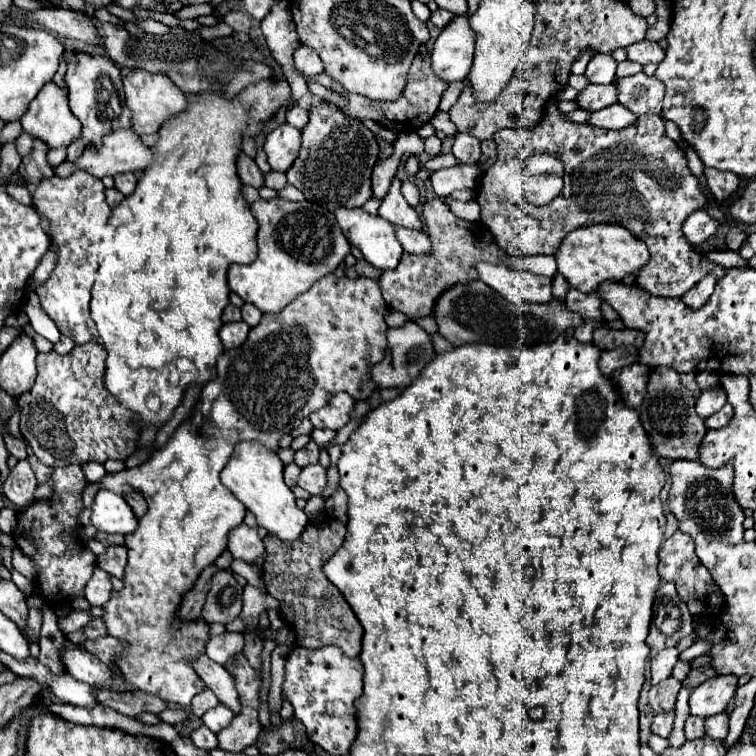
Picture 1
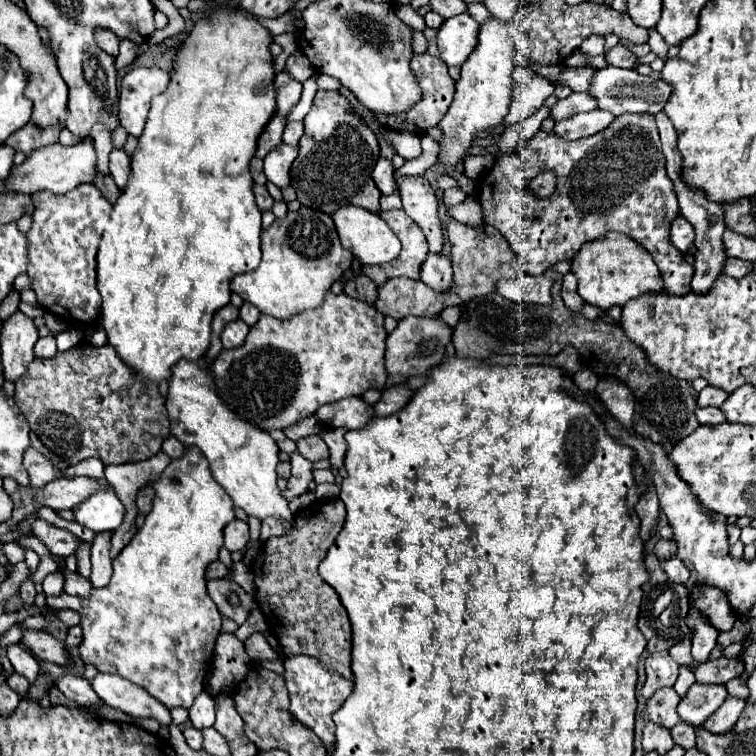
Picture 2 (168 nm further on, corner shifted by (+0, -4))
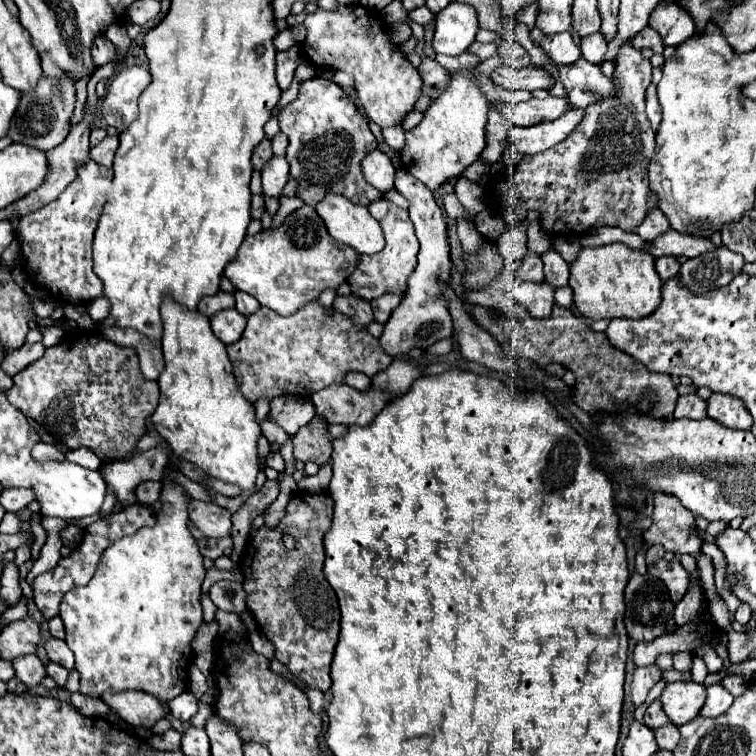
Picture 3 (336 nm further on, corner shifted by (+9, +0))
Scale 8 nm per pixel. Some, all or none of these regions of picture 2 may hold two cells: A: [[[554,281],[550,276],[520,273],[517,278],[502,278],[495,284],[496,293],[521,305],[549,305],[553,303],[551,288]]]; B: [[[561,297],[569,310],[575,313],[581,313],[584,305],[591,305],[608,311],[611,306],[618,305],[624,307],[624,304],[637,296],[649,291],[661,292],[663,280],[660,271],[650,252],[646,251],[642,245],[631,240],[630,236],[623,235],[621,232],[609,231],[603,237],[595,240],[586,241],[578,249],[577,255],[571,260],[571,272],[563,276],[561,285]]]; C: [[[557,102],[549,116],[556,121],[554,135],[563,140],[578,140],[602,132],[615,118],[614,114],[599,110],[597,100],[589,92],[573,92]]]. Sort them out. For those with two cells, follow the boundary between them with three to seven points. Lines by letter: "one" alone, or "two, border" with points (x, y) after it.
A: one
B: two, border (571, 270), (571, 273), (576, 278), (576, 292), (585, 304)
C: two, border (597, 109), (584, 111), (556, 121)

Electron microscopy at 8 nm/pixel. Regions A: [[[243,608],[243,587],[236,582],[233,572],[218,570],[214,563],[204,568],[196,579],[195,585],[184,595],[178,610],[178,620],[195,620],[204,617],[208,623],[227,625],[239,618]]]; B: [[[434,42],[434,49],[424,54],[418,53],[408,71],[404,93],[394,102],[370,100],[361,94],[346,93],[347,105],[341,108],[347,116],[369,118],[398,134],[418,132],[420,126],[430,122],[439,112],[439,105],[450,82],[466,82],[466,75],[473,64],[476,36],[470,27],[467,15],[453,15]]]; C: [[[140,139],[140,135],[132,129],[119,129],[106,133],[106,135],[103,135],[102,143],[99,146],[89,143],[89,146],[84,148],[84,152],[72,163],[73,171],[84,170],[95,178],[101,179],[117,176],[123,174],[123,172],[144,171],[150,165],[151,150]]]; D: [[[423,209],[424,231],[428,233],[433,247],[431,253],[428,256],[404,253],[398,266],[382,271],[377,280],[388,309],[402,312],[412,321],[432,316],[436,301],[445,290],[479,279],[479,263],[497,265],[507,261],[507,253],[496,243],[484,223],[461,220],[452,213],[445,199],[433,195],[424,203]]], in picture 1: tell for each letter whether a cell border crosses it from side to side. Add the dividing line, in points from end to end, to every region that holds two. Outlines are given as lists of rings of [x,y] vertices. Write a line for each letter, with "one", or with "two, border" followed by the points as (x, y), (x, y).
A: two, border (219, 571), (212, 577), (200, 612), (201, 616)
B: two, border (431, 53), (432, 70), (448, 83)
C: one
D: one

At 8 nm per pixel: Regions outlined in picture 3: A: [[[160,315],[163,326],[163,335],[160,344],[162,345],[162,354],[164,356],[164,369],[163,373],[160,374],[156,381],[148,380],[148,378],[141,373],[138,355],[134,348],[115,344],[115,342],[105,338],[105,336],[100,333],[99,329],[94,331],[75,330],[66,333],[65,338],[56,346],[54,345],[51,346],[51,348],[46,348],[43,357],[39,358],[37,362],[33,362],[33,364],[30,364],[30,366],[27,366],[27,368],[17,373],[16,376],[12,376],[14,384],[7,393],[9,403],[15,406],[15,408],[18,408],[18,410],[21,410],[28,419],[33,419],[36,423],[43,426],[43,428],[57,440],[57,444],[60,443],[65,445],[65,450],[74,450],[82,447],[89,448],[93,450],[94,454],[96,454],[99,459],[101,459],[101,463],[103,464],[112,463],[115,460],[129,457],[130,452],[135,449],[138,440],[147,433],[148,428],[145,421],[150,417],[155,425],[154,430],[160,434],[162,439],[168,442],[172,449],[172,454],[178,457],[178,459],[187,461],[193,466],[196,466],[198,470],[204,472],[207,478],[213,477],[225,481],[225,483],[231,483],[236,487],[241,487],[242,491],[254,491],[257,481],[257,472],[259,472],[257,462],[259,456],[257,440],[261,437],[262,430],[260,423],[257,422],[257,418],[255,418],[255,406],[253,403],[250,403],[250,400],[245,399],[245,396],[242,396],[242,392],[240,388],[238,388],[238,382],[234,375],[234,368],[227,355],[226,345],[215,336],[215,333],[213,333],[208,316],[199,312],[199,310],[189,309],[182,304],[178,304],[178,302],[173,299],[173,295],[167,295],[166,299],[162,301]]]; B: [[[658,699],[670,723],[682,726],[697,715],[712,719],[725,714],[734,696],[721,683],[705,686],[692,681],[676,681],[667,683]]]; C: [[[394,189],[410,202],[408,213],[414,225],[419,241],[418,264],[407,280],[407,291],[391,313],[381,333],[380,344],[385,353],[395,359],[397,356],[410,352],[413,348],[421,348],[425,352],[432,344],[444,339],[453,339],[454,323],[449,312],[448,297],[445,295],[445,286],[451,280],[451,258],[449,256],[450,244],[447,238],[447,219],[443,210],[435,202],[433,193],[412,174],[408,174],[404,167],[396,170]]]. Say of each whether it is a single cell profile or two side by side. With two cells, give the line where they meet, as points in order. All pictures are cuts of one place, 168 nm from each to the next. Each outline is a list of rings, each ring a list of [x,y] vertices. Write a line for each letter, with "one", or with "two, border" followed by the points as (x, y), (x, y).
A: two, border (156, 380), (159, 396), (156, 408), (150, 417)
B: two, border (706, 686), (705, 701), (700, 707), (700, 714)
C: one

